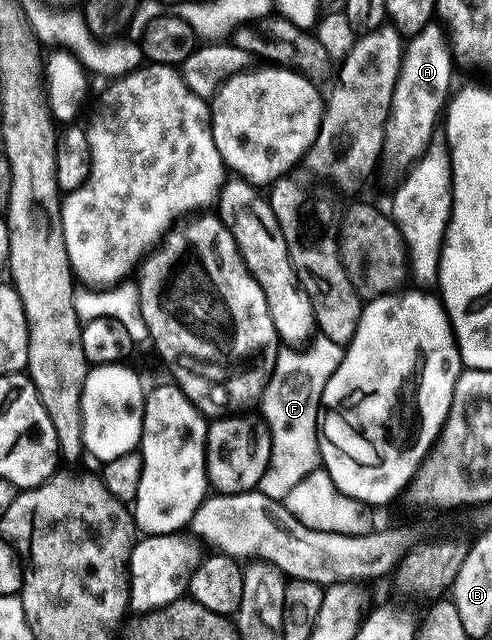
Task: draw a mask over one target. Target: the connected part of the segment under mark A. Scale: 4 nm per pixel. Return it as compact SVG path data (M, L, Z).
M440 24L425 25L423 31L408 38L405 58L401 61L399 79L389 108L389 118L385 124L384 164L405 171L425 154L429 140L438 132L439 118L444 114L454 88L453 65L455 58L449 44L449 35Z

